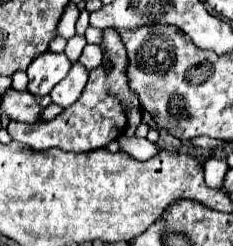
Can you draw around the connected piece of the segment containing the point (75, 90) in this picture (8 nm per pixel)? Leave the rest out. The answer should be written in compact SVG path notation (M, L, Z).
M72 63L70 73L50 91L52 103L60 107L70 107L74 101L78 101L86 81L88 81L88 69L82 67L82 63Z

